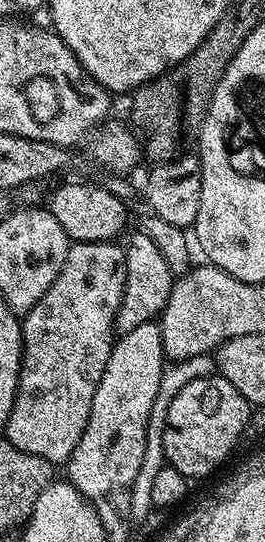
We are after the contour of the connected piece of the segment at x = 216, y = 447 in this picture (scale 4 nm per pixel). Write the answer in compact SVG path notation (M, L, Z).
M218 376L194 378L177 392L177 396L173 396L169 404L167 424L163 428L166 465L177 468L177 472L189 480L213 473L227 457L227 461L232 457L248 423L249 403L237 388L233 388L233 384L229 384L229 380Z

